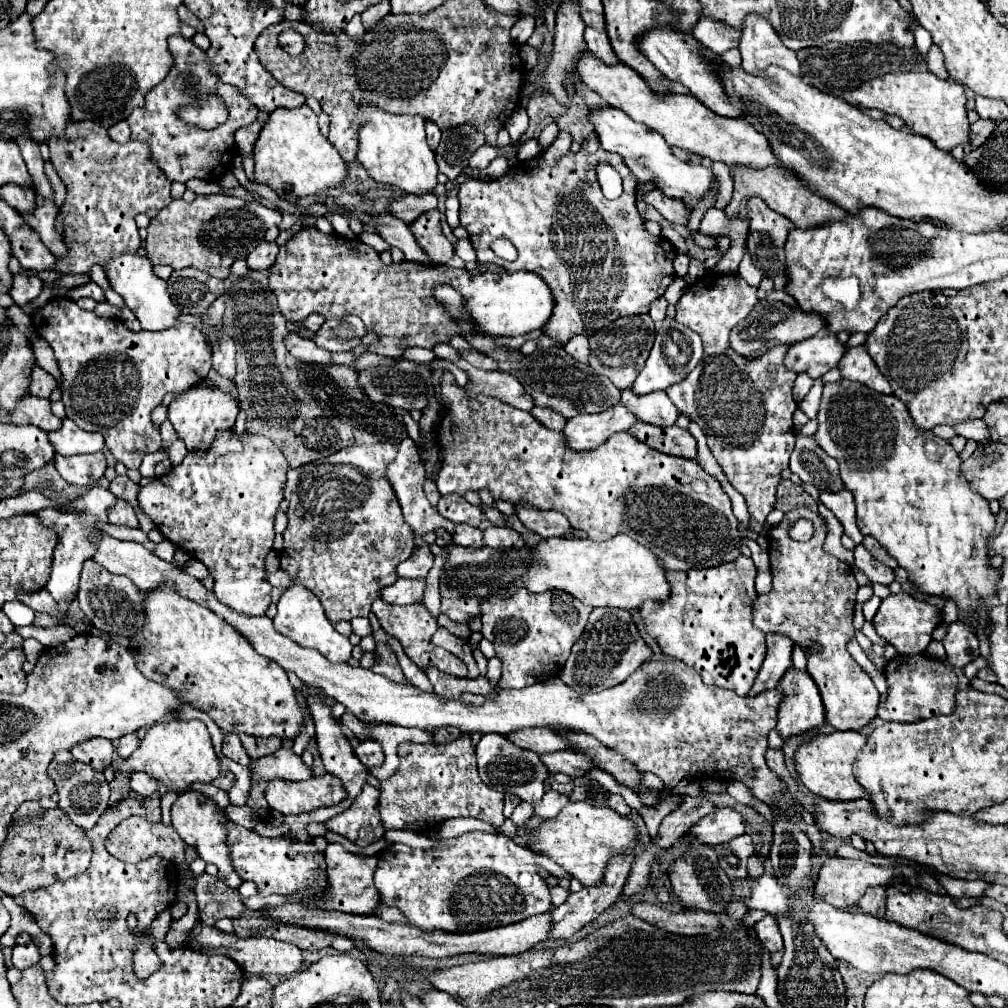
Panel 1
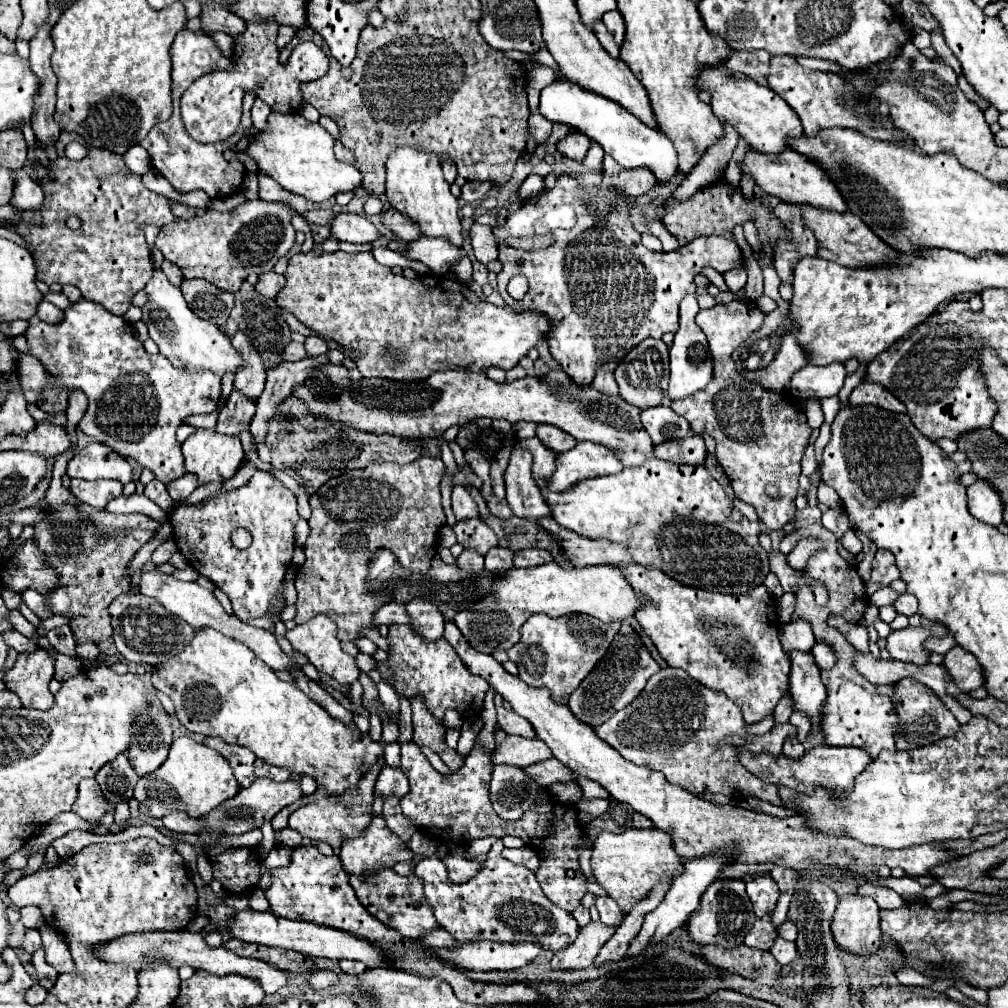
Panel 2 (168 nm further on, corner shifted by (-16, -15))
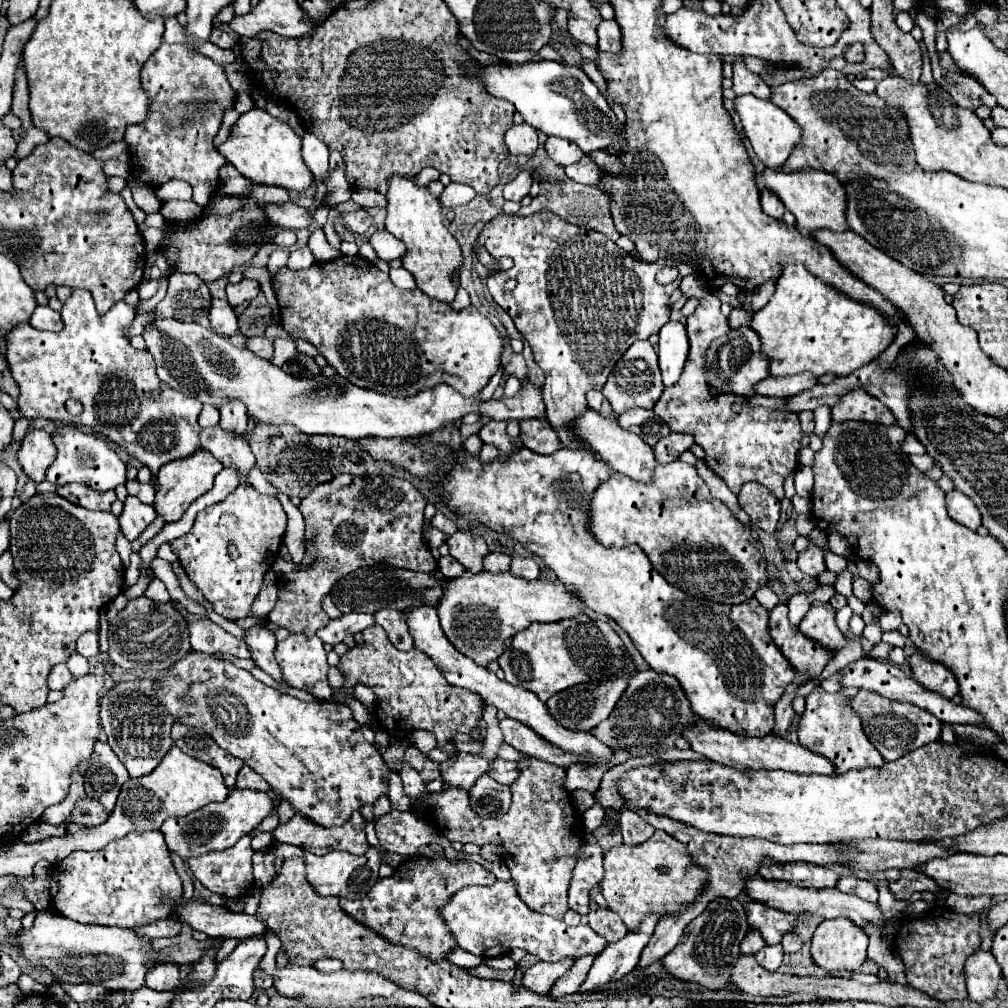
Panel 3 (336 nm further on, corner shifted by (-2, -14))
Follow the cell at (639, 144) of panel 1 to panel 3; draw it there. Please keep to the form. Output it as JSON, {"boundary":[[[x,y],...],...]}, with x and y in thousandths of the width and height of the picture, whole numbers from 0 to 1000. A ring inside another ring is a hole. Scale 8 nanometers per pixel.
{"boundary":[[[534,61],[506,66],[482,64],[476,68],[476,78],[488,94],[506,100],[520,120],[534,130],[565,138],[581,154],[593,148],[607,148],[609,154],[617,152],[617,142],[621,140],[619,124],[613,124],[609,110],[579,70],[571,66],[560,66],[552,61]]]}

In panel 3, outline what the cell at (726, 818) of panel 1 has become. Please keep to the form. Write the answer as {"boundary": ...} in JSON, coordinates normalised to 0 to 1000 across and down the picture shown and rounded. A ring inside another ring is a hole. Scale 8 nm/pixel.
{"boundary":[[[645,906],[637,912],[633,924],[623,924],[617,932],[603,936],[601,943],[597,943],[597,947],[591,949],[589,959],[585,961],[575,983],[587,985],[599,975],[613,973],[619,967],[623,967],[633,957],[635,945],[641,939],[641,936],[647,932],[653,914],[655,914],[655,908]]]}

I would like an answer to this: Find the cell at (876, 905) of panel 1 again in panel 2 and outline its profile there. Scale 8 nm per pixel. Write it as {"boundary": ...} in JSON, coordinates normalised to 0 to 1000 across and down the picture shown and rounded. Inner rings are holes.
{"boundary":[[[857,877],[851,881],[855,889],[865,889],[869,893],[869,897],[873,901],[879,901],[879,903],[887,903],[887,901],[893,901],[897,897],[897,893],[883,881],[875,881],[875,879],[867,879],[867,877]]]}

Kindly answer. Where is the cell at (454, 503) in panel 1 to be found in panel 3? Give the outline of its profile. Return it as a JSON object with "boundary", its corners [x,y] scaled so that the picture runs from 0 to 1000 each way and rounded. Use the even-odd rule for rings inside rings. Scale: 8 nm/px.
{"boundary":[[[452,527],[450,531],[442,533],[442,539],[446,543],[446,551],[454,555],[464,566],[478,566],[478,553],[484,549],[482,537],[478,533],[462,527]]]}

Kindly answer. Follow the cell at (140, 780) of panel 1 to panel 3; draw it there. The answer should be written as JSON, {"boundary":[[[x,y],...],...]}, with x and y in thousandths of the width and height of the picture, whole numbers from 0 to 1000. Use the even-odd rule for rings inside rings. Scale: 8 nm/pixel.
{"boundary":[[[230,783],[224,795],[220,797],[206,797],[204,801],[190,805],[183,811],[165,813],[159,824],[165,830],[167,842],[177,846],[181,852],[187,852],[190,848],[200,848],[206,844],[218,844],[218,842],[230,840],[240,828],[246,828],[250,822],[254,822],[256,816],[264,809],[268,809],[270,803],[272,803],[272,793],[268,791],[266,785]]]}

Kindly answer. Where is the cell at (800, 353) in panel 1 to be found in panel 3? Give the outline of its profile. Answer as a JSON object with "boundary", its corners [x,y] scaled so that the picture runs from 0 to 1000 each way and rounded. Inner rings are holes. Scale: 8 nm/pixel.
{"boundary":[[[792,370],[792,372],[782,372],[782,374],[760,374],[756,380],[750,382],[750,390],[782,396],[796,388],[802,388],[808,382],[812,382],[812,376],[808,370]]]}

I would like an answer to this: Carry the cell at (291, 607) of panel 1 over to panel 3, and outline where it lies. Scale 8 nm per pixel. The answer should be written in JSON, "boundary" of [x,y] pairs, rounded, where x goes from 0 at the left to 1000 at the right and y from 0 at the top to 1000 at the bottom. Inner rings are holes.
{"boundary":[[[286,630],[274,640],[274,656],[284,672],[284,678],[302,684],[315,693],[327,693],[329,682],[325,678],[325,656],[321,638],[312,630]]]}

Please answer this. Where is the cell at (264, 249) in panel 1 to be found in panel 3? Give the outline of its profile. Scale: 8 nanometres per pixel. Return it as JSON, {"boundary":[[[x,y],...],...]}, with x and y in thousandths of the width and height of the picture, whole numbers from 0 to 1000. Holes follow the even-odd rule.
{"boundary":[[[240,277],[234,283],[226,281],[226,285],[224,285],[224,293],[226,293],[226,299],[230,305],[252,297],[256,291],[258,291],[258,281],[252,277]]]}

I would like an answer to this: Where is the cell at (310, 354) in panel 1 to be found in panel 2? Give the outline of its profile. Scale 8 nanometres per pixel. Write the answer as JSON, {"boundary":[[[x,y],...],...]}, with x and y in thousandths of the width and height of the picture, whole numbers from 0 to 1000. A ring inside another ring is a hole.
{"boundary":[[[288,339],[282,347],[280,347],[280,357],[300,357],[304,355],[304,347],[300,341],[296,339]]]}

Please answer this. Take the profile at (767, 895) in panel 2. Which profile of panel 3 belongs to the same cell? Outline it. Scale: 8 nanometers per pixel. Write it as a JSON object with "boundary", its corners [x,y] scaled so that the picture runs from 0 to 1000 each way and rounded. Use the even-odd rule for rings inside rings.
{"boundary":[[[740,892],[740,912],[742,912],[742,918],[752,922],[758,930],[758,934],[762,938],[768,938],[768,936],[774,936],[776,928],[784,926],[790,918],[788,914],[788,908],[780,906],[780,904],[772,904],[772,902],[766,902],[758,896],[752,896],[748,892]]]}

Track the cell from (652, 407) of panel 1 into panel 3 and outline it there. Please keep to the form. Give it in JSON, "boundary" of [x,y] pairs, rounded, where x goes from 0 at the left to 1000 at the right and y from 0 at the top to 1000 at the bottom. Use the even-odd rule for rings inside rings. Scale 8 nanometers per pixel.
{"boundary":[[[637,404],[623,406],[621,410],[613,412],[613,420],[619,426],[635,432],[637,438],[643,439],[645,443],[649,443],[657,434],[665,430],[665,424],[647,406],[637,406]]]}

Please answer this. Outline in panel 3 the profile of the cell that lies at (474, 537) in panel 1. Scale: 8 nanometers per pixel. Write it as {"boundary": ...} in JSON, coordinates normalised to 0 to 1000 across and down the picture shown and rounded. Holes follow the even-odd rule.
{"boundary":[[[484,549],[480,553],[480,566],[504,566],[506,564],[506,551],[502,549]]]}

